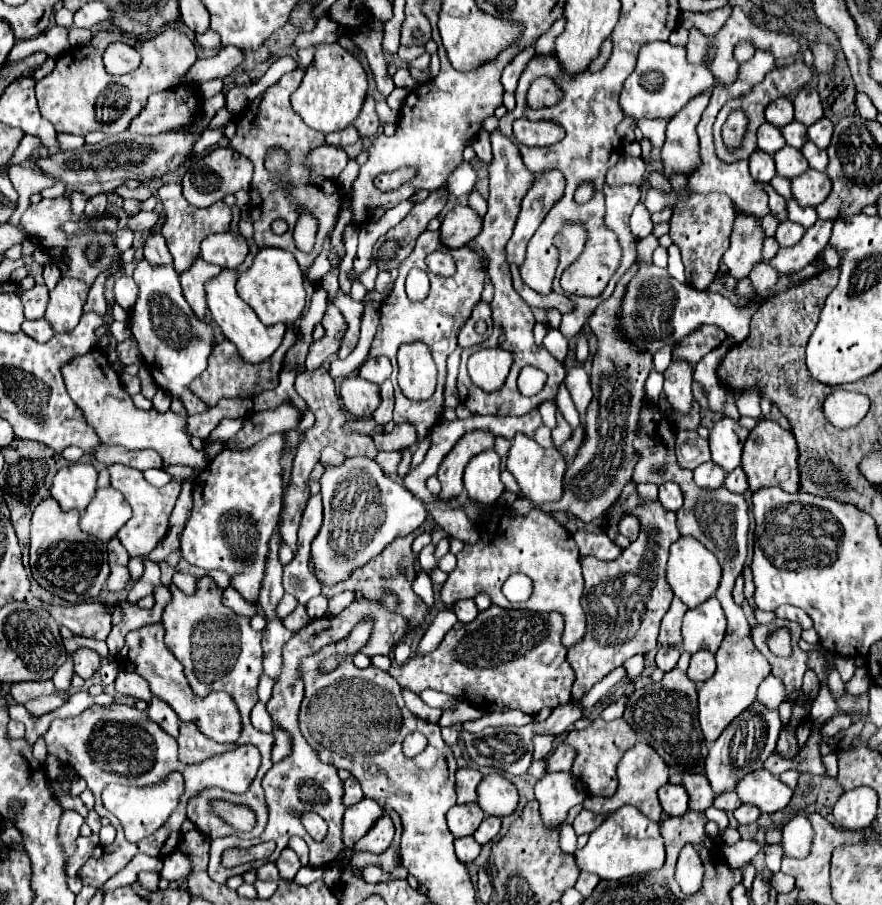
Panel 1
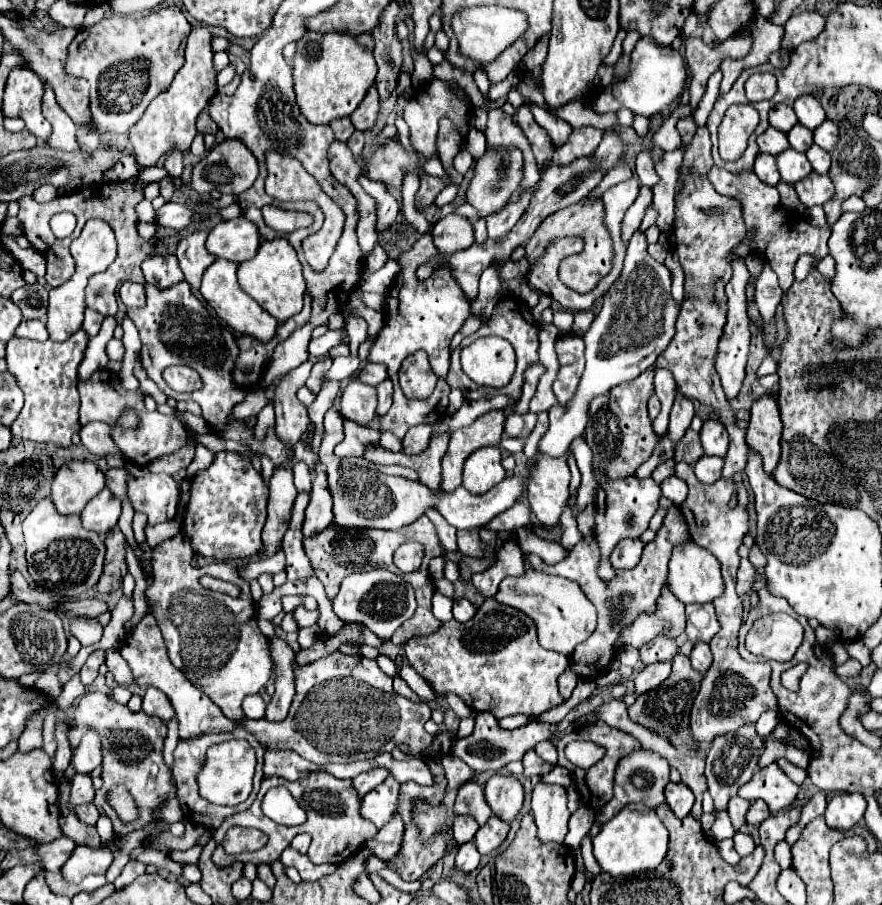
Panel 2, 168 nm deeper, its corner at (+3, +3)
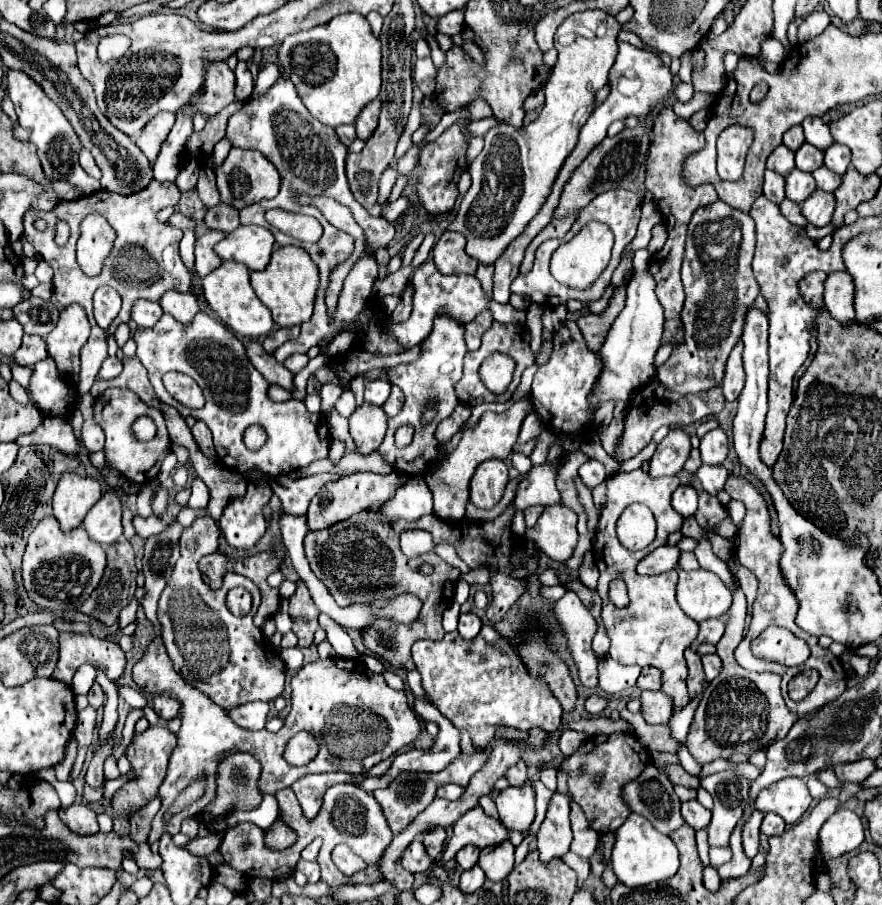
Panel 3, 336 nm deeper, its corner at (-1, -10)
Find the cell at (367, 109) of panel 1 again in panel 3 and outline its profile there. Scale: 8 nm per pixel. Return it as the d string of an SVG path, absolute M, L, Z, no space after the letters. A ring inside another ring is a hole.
M375 98L371 104L367 104L367 108L363 108L363 112L357 116L355 120L355 128L357 128L357 138L367 140L375 128L377 128L377 120L381 114L381 100Z

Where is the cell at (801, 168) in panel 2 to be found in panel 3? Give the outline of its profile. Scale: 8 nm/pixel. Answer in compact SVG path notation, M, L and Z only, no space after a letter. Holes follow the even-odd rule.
M791 170L787 176L785 176L785 190L787 190L787 198L801 204L807 196L813 194L815 190L815 178L807 172L801 172L801 170Z

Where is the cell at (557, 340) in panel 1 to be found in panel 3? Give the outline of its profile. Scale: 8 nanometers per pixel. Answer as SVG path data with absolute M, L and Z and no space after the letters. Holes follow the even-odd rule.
M587 460L581 468L579 468L579 476L583 480L583 484L593 490L597 488L605 478L607 478L607 472L605 472L605 466L597 460Z

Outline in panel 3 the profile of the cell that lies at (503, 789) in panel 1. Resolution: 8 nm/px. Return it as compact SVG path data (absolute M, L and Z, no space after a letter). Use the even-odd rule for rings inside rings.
M525 784L521 788L509 786L507 790L501 790L495 798L495 804L499 818L511 830L525 832L535 818L535 792L531 784Z

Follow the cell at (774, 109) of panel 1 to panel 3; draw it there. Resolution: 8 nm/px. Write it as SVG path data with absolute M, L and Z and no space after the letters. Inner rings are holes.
M793 126L783 134L783 144L787 148L791 148L791 150L797 150L803 142L805 142L805 136L803 136L803 128L801 126Z

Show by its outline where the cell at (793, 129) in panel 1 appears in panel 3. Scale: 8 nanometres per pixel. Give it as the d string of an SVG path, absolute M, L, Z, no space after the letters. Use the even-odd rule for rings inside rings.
M805 142L797 152L795 152L795 166L803 172L813 172L815 168L823 166L823 152L809 142Z

